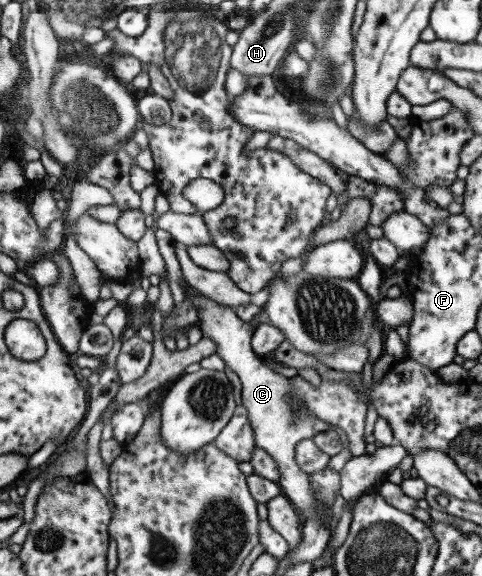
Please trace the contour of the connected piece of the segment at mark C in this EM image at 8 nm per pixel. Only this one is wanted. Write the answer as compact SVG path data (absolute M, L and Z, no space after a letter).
M186 281L183 282L183 290L186 296L191 295L197 299L198 326L203 336L216 344L216 353L223 359L225 365L237 374L242 383L242 405L247 409L255 444L270 454L277 463L280 472L277 483L282 488L282 494L293 503L303 518L307 518L311 511L317 509L318 501L310 485L310 475L301 470L296 461L295 447L300 440L312 438L317 433L329 430L331 426L323 424L323 421L320 421L305 403L292 395L292 384L289 379L265 366L252 349L254 328L243 322L241 317L237 317L233 308L210 300L208 297L203 298Z

